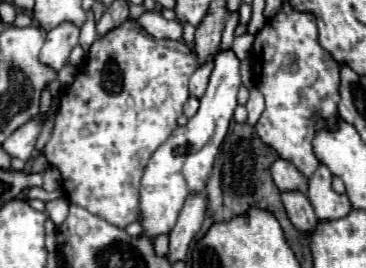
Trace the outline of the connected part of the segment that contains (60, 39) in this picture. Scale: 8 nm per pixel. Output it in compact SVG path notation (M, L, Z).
M70 21L48 31L46 43L40 51L40 61L54 69L60 69L62 65L68 63L70 51L78 45L78 37L80 37L80 27L72 25Z

